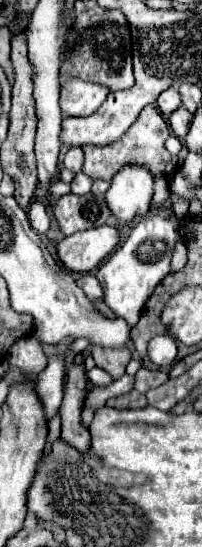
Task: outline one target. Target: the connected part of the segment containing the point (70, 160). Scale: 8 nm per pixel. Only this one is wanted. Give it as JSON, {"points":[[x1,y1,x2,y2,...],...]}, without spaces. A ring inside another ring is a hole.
{"points":[[69,148,65,158,63,158,63,166,69,168,71,172,81,172,81,166,83,166,83,150,81,148]]}

